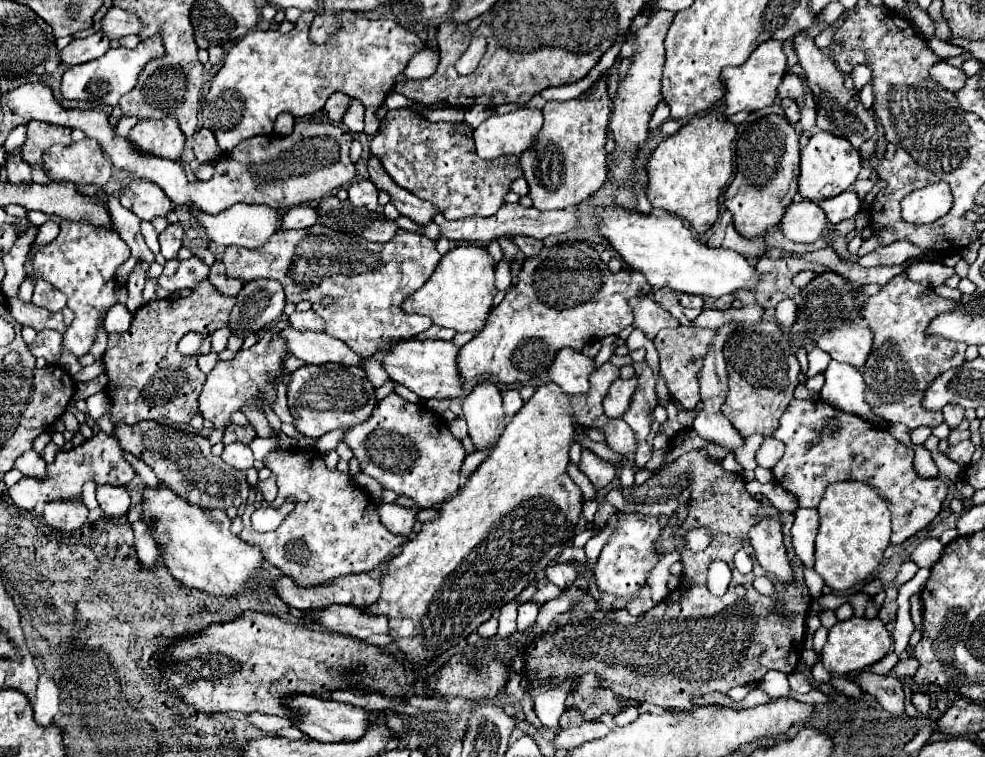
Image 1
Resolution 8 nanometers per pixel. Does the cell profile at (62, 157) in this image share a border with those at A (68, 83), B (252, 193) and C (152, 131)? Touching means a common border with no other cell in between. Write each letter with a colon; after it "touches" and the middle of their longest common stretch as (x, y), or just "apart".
A: apart
B: touches (101, 148)
C: apart

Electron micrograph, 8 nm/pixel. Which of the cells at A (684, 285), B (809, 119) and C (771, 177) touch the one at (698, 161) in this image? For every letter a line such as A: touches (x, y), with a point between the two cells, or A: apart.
A: touches (678, 217)
B: apart
C: touches (726, 186)

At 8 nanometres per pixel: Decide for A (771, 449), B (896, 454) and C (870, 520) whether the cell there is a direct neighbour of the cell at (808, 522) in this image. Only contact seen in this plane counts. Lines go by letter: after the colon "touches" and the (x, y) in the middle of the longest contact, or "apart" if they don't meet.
A: apart
B: touches (807, 507)
C: touches (815, 537)

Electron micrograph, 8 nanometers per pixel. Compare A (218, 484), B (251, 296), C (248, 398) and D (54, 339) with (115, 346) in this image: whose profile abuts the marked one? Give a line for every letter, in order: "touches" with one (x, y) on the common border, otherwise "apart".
A: touches (146, 419)
B: touches (230, 312)
C: touches (199, 395)
D: apart

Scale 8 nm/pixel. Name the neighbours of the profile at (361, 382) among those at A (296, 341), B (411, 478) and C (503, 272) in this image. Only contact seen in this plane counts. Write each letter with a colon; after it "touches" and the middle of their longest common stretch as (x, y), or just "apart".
A: touches (332, 362)
B: touches (364, 420)
C: apart

